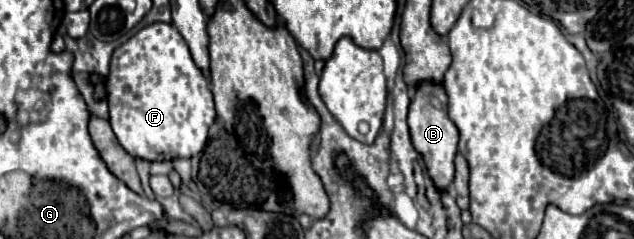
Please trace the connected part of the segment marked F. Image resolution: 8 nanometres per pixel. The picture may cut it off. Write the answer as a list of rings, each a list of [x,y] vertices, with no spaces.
[[[151,23],[147,27],[143,27],[141,31],[137,31],[127,43],[123,43],[121,47],[117,47],[113,51],[113,57],[111,57],[111,71],[109,71],[109,77],[107,77],[107,101],[109,101],[109,123],[113,127],[113,133],[117,135],[121,147],[133,155],[133,157],[141,157],[141,159],[147,159],[147,161],[173,161],[173,159],[189,159],[189,157],[195,157],[197,153],[203,151],[205,143],[207,143],[207,131],[215,119],[215,107],[213,107],[213,93],[211,93],[209,81],[207,77],[203,75],[203,71],[195,65],[193,57],[191,57],[191,51],[185,43],[185,39],[181,37],[181,33],[177,31],[175,25],[171,23]]]

